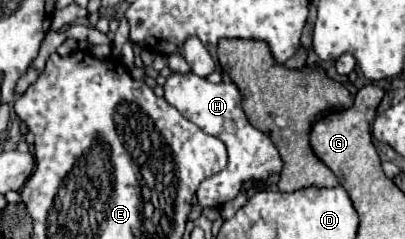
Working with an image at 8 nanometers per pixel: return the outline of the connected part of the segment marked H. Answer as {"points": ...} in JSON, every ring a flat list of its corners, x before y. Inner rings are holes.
{"points":[[171,73,165,83,165,99,169,105,173,105,185,119,201,127,205,133,219,137,229,153,229,163,227,167,217,173,207,177,199,189,197,189,197,201,201,207,221,207,227,201,235,199,241,187,249,181,263,183,267,181,273,173,281,173,283,161,273,145,273,141,259,129,255,129,243,109,241,109,241,93,235,87,235,83,219,83,213,85,203,77,197,77,195,73]]}

